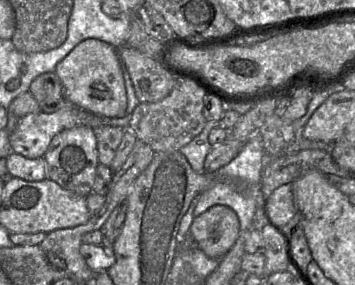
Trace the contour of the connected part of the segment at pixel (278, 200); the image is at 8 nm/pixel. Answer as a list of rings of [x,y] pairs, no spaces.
[[[293,183],[278,187],[266,199],[265,204],[271,223],[282,227],[291,236],[300,222],[300,213],[293,195]]]

